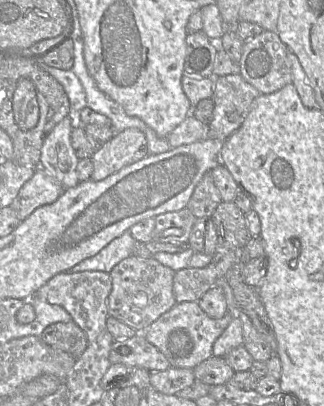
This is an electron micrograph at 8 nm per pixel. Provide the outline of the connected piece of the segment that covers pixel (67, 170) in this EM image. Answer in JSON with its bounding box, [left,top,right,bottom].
[40,114,78,189]

